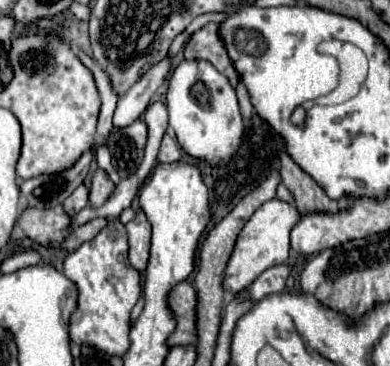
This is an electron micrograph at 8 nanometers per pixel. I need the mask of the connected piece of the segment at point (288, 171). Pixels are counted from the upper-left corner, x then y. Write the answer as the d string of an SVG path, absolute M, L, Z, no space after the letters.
M283 149L281 151L283 185L293 193L299 211L339 211L339 203L323 191L323 187L307 175Z

